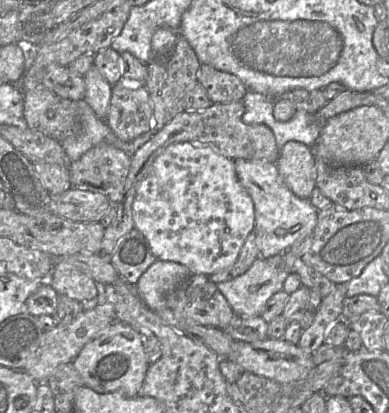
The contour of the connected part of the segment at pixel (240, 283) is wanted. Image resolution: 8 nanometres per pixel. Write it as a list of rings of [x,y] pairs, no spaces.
[[[283,254],[258,257],[251,267],[236,278],[220,282],[217,288],[239,316],[259,316],[271,296],[283,289],[288,276]]]

